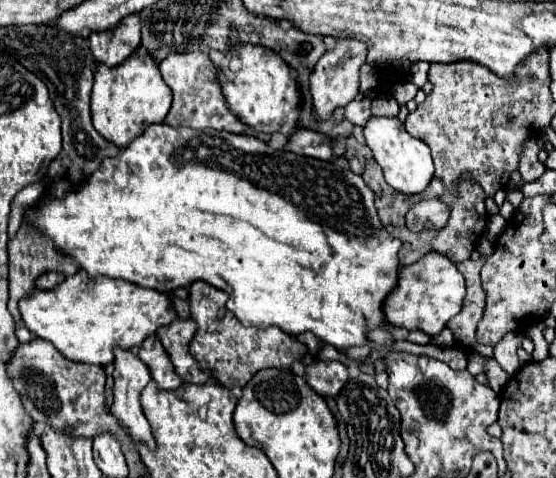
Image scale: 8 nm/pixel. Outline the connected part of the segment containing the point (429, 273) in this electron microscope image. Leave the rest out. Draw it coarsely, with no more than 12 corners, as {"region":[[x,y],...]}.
{"region":[[439,252],[399,270],[383,302],[391,326],[437,336],[465,282]]}

